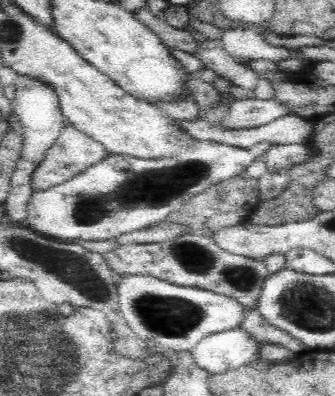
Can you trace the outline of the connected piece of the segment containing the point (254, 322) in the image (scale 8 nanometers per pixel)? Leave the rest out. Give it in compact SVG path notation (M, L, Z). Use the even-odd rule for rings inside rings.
M258 308L251 310L249 317L246 318L246 321L242 322L242 326L250 330L255 339L263 342L263 344L275 344L296 355L309 350L303 342L291 336L286 330L281 330L281 328L273 326L273 323L267 320Z

